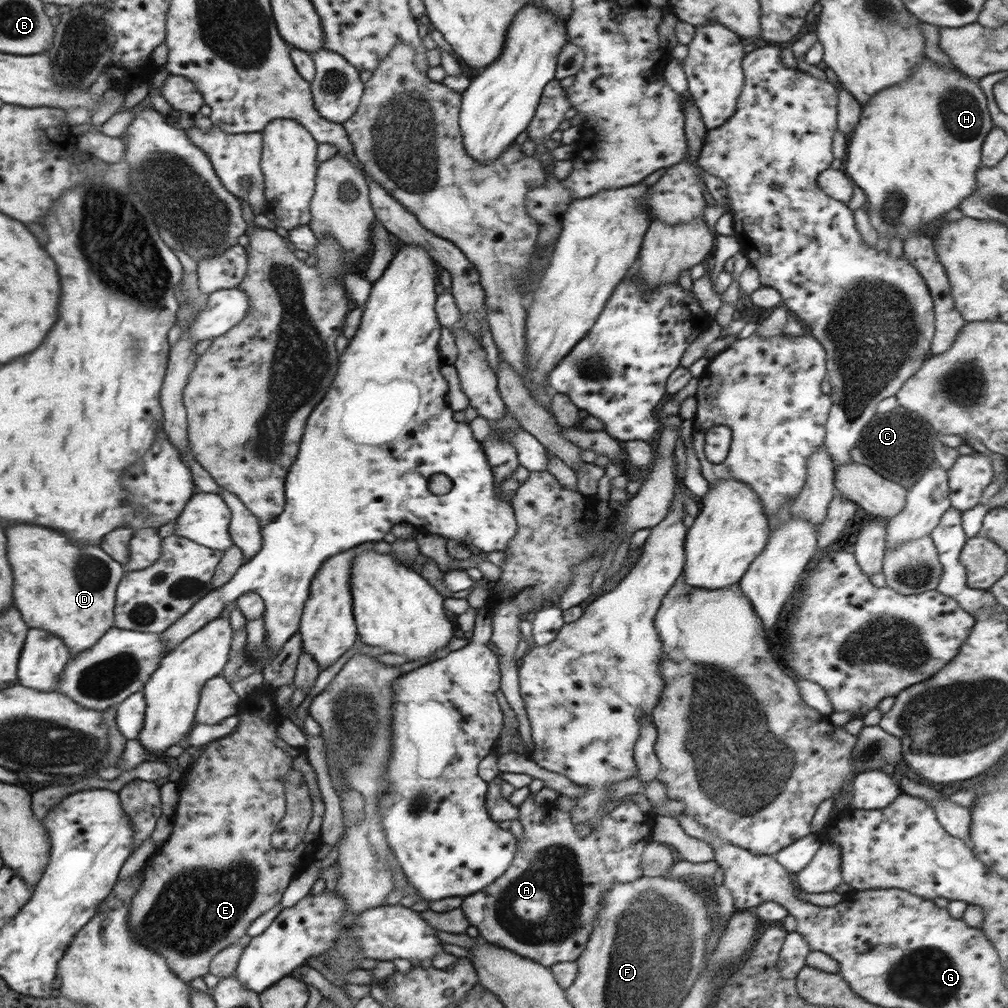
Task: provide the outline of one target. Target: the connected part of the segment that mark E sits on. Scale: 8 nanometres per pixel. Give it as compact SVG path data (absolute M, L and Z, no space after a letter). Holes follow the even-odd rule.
M256 688L242 699L236 714L240 722L234 732L206 745L200 758L189 766L180 783L171 835L158 847L158 854L146 862L141 871L143 880L139 891L131 900L128 926L133 935L146 948L160 953L171 971L187 983L208 973L211 960L220 950L236 943L246 935L246 930L258 916L280 902L282 893L293 878L308 868L320 843L325 804L317 775L302 750L293 748L278 737L276 729L282 716L269 695L268 688ZM294 771L300 772L307 782L312 818L302 842L285 851L271 845L271 834L286 813L285 780Z

